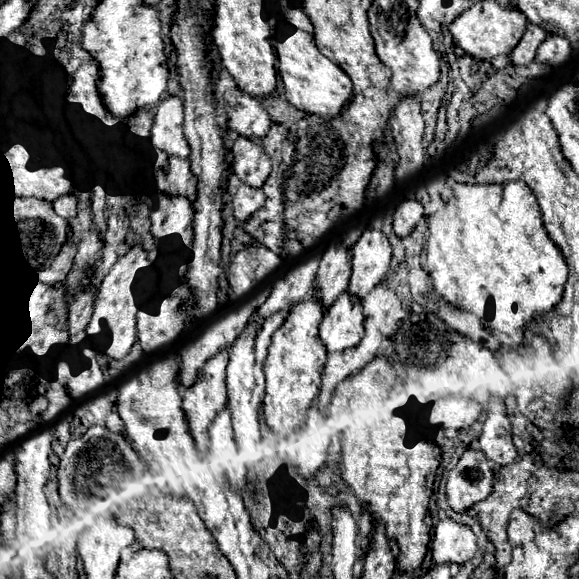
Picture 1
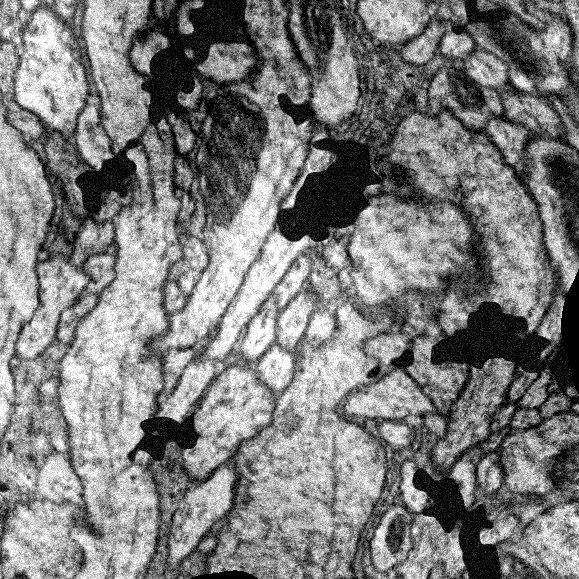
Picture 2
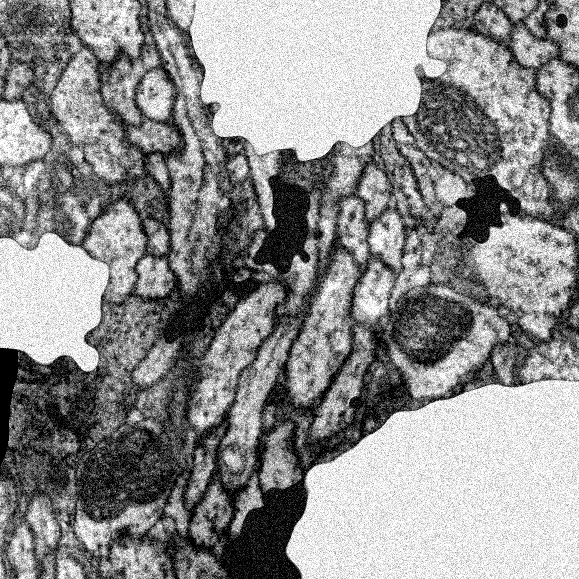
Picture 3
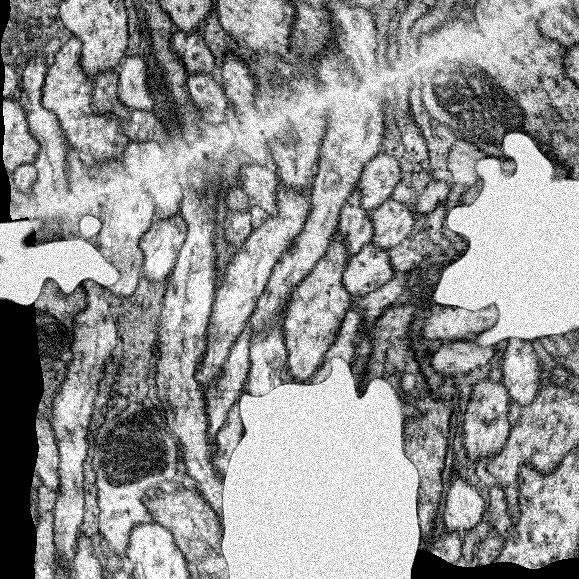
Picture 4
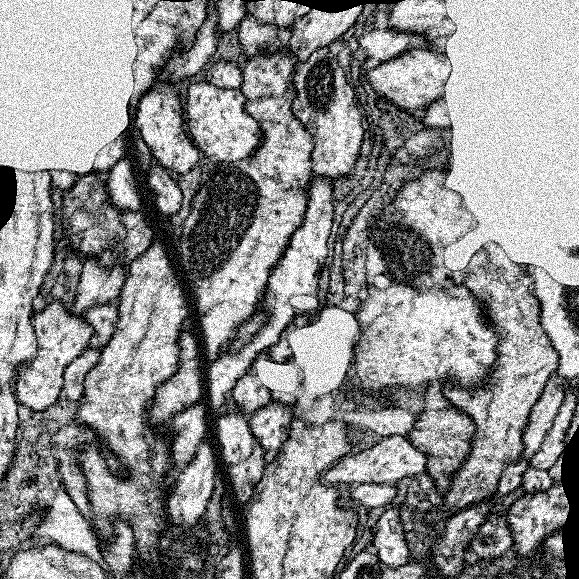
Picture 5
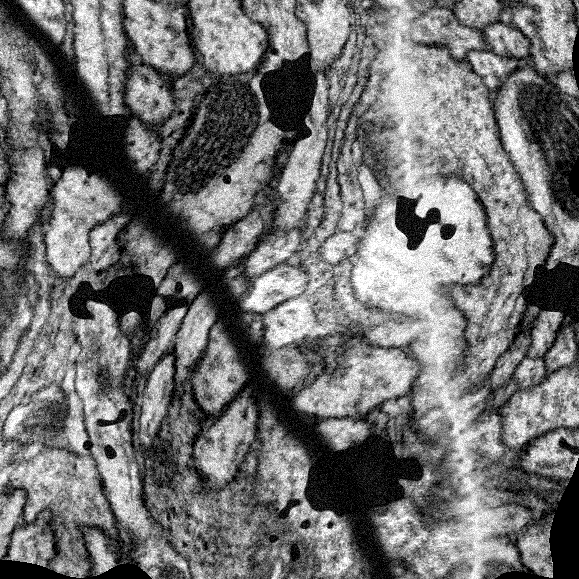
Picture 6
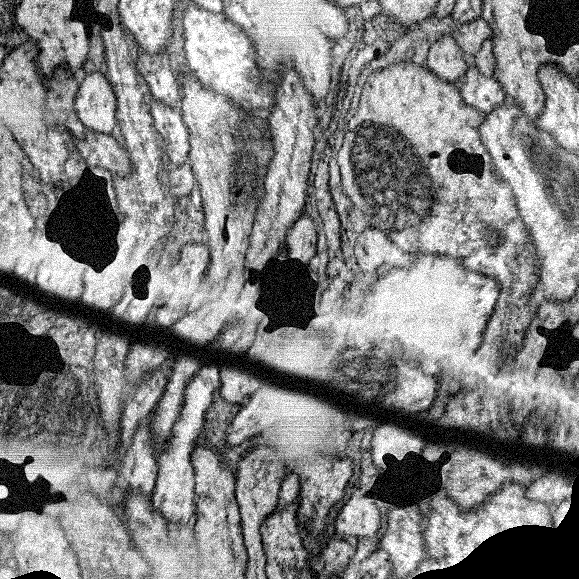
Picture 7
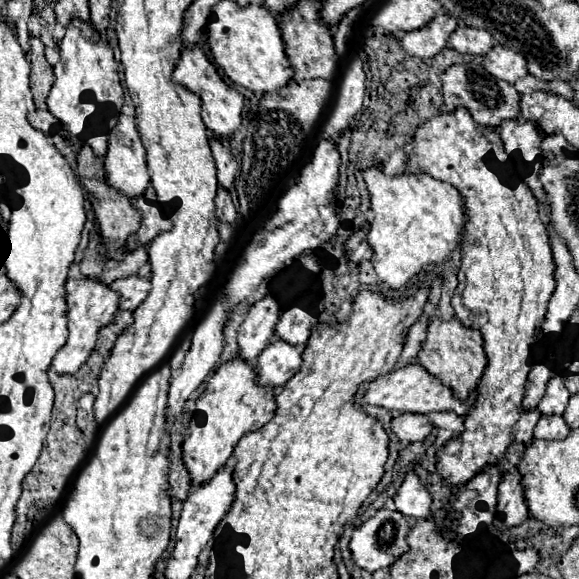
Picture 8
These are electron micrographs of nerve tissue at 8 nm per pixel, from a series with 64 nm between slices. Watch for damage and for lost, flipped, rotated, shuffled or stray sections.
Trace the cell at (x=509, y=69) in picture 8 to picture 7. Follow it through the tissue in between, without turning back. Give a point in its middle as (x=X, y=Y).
(x=471, y=37)

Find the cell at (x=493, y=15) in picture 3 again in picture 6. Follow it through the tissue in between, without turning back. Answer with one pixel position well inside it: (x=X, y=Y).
(x=435, y=28)

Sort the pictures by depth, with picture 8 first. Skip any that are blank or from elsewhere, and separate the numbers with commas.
8, 2, 5, 6, 1, 4, 7, 3

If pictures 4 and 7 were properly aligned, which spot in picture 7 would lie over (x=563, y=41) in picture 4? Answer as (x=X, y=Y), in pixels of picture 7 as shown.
(x=484, y=111)

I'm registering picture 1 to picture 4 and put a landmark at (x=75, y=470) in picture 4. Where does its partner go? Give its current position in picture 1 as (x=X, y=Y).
(x=36, y=491)

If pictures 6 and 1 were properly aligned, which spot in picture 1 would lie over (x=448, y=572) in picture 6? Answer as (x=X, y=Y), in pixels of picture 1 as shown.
(x=557, y=528)

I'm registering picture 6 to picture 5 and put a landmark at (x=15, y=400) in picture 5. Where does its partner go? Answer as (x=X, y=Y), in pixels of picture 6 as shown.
(x=40, y=275)

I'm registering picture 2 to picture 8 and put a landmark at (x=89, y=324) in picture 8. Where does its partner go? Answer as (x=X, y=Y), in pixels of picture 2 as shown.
(x=52, y=316)

